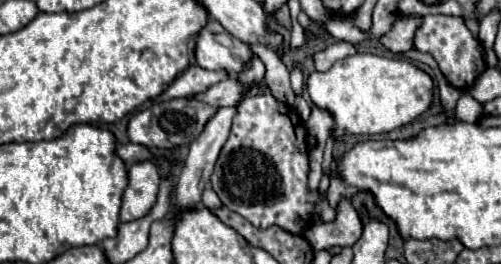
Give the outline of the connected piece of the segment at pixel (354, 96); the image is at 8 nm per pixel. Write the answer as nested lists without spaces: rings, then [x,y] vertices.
[[[357,53],[337,61],[327,73],[311,73],[307,79],[307,93],[317,107],[327,109],[335,119],[335,127],[327,139],[323,155],[322,172],[328,175],[333,159],[333,144],[338,136],[381,135],[415,121],[421,113],[425,113],[433,105],[433,79],[409,61],[371,55],[371,53]]]

